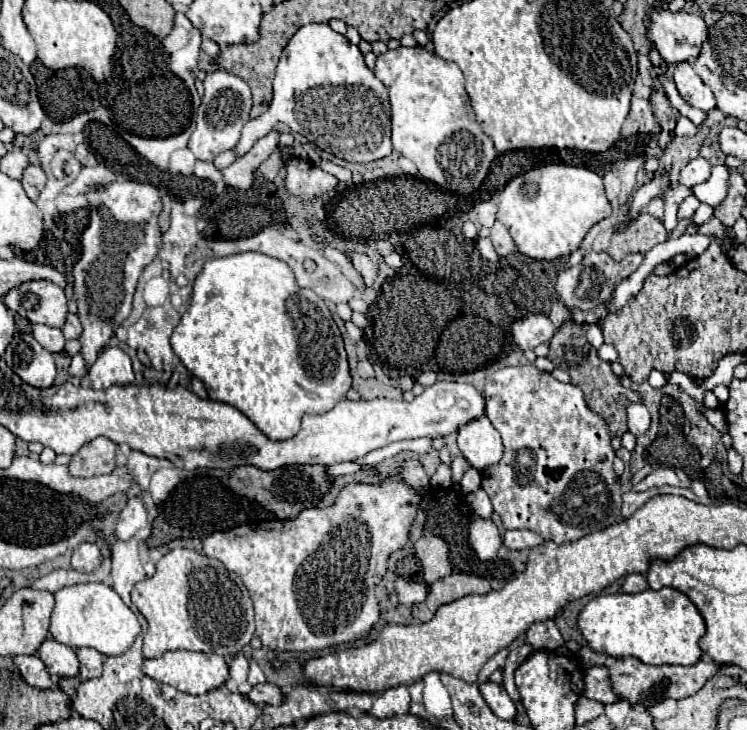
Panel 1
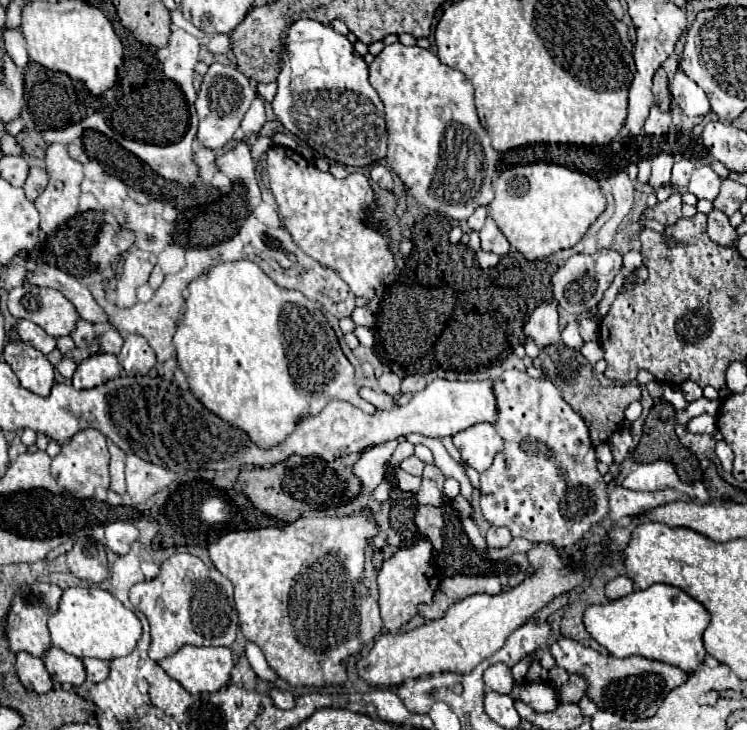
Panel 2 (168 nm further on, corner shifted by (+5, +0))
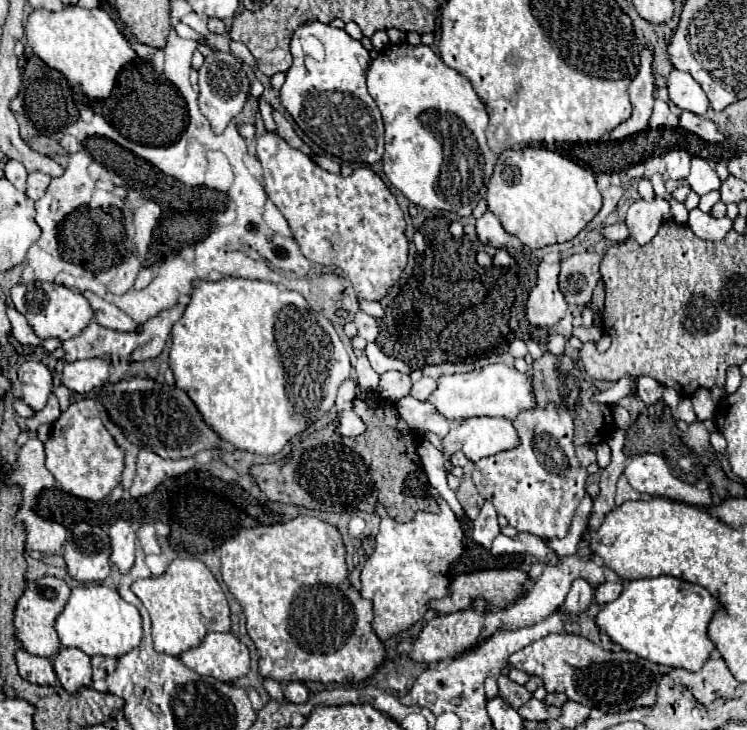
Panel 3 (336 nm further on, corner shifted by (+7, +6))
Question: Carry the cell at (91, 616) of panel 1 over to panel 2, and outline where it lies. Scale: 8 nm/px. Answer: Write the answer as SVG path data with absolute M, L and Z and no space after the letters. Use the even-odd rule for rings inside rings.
M75 586L63 592L57 614L49 618L49 632L53 646L77 658L113 660L127 656L135 648L141 636L141 622L111 592L99 586Z

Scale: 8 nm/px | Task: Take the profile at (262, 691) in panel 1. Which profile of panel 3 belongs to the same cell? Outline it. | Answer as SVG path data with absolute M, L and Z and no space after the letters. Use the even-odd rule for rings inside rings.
M291 682L285 686L285 698L293 704L305 704L309 700L309 688L303 682Z

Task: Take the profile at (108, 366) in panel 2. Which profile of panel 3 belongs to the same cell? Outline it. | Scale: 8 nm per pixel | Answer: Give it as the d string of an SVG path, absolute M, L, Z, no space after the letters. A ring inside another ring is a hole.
M101 358L77 360L65 364L61 382L75 394L87 394L95 388L101 388L109 378L109 364Z

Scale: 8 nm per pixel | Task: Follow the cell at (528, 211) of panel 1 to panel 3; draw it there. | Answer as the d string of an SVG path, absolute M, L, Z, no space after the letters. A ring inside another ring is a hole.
M523 148L523 150L505 150L495 164L495 172L487 186L487 204L505 230L517 236L527 248L543 248L555 242L567 242L575 238L601 210L601 194L595 184L591 170L575 164L573 160L543 148Z

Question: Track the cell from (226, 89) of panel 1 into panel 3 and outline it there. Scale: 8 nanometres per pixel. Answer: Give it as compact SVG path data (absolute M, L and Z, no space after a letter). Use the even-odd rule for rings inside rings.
M213 50L199 68L199 90L199 110L211 122L215 132L225 130L225 126L241 112L249 94L249 80L243 70L243 62L231 52Z

